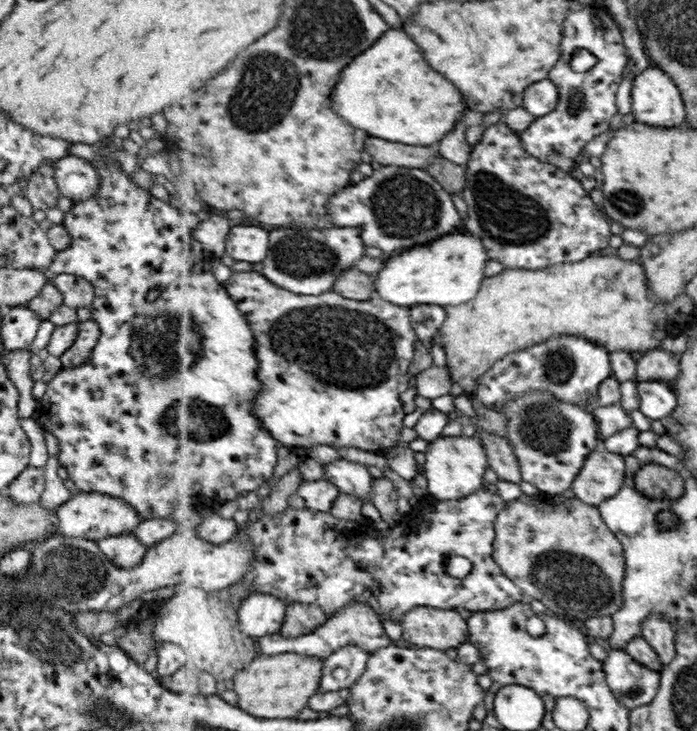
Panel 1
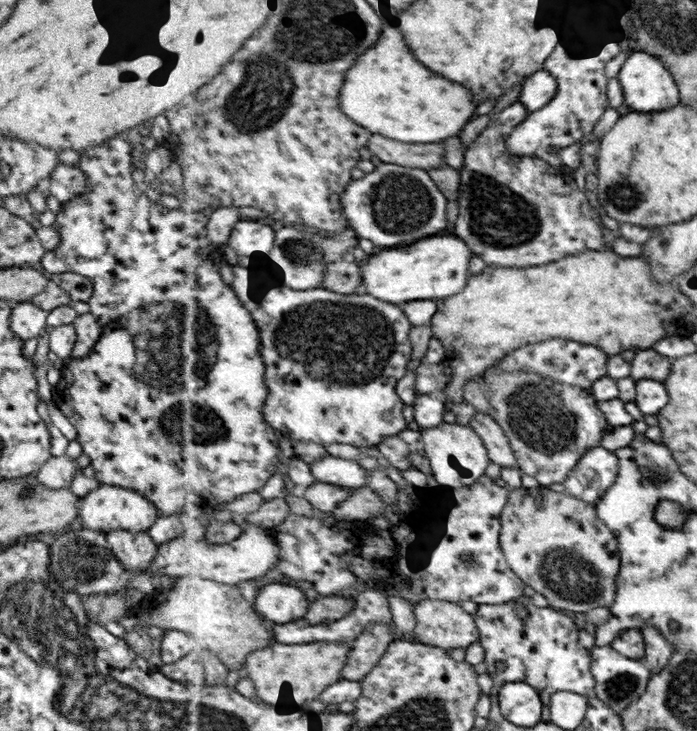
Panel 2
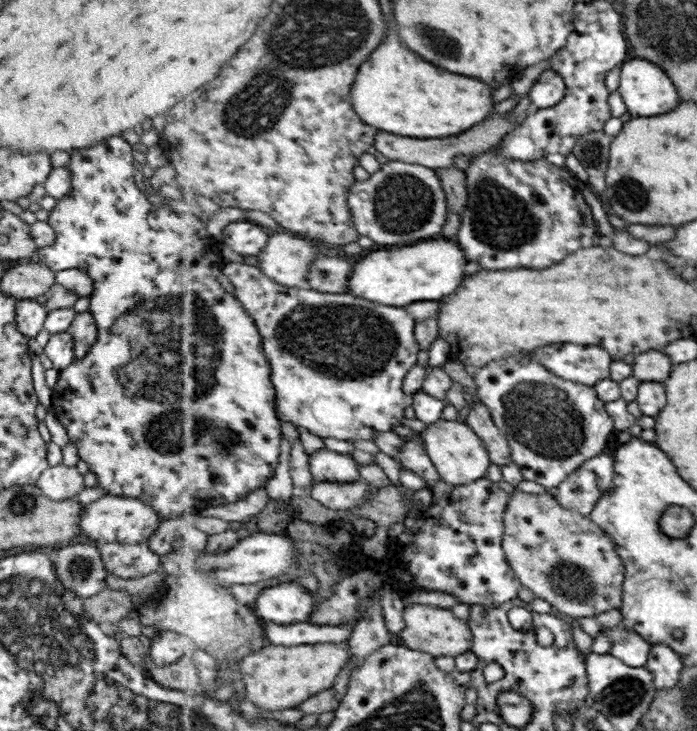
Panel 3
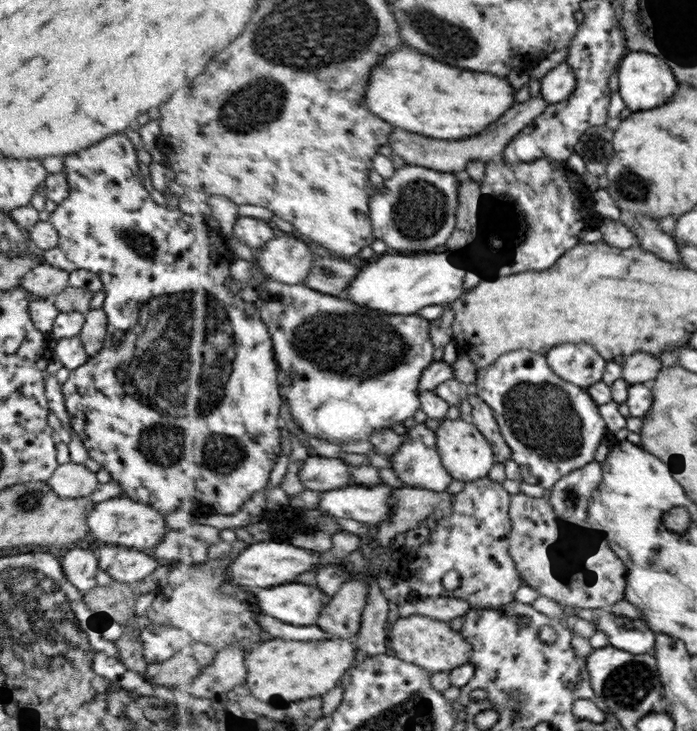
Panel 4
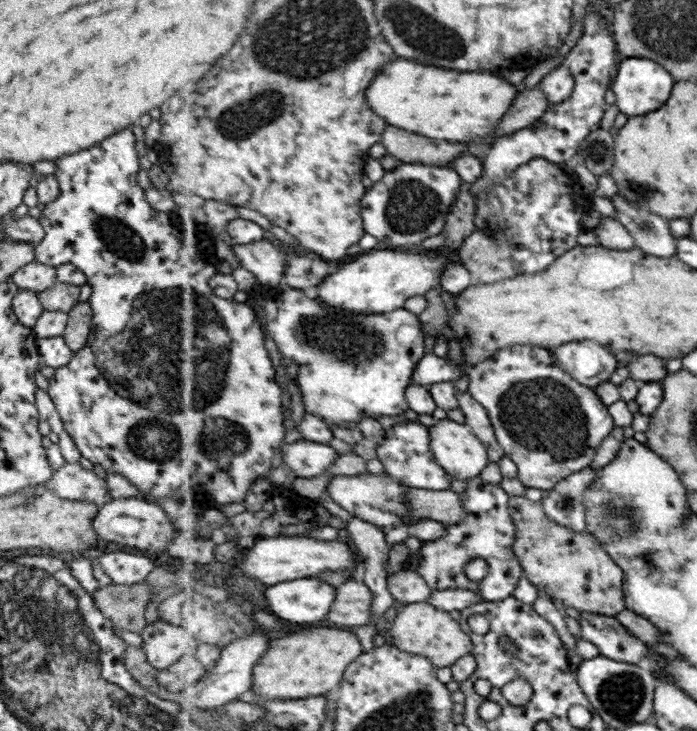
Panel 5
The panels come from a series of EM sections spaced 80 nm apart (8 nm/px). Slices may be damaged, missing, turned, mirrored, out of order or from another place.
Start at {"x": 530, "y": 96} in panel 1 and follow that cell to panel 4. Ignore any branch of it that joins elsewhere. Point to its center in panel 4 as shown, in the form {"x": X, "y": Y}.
{"x": 560, "y": 84}

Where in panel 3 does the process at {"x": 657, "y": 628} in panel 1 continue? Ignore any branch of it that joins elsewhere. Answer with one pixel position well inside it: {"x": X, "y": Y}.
{"x": 665, "y": 663}

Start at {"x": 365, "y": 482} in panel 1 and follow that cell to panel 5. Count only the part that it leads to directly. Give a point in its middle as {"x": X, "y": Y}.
{"x": 309, "y": 460}

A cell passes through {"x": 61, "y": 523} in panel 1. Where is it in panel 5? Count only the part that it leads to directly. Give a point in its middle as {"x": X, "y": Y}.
{"x": 136, "y": 523}

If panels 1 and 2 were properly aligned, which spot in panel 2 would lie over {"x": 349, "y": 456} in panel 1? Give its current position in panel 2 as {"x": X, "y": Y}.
{"x": 346, "y": 456}

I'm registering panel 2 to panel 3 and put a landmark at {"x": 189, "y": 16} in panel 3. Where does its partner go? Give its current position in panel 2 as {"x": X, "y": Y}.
{"x": 190, "y": 13}

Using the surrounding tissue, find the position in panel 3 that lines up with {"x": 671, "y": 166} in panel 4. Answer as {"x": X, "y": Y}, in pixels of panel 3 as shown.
{"x": 673, "y": 171}

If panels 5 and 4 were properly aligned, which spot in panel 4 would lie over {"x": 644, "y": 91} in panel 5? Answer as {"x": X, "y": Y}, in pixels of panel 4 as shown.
{"x": 646, "y": 85}

